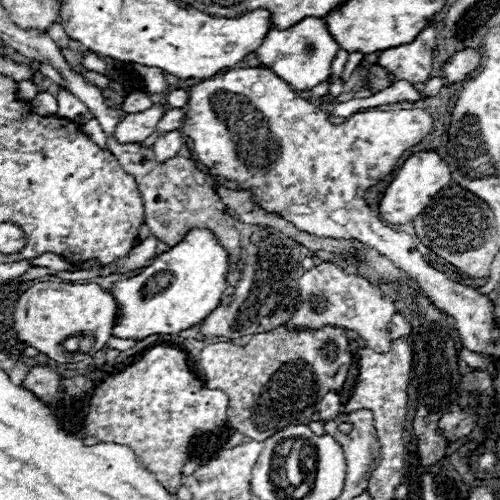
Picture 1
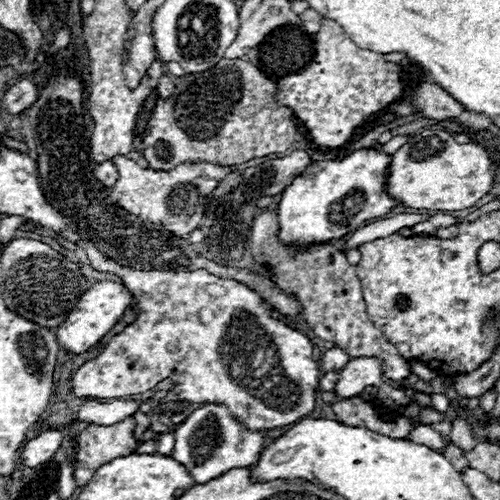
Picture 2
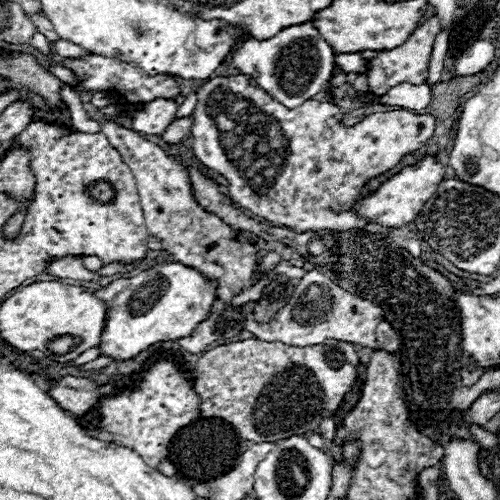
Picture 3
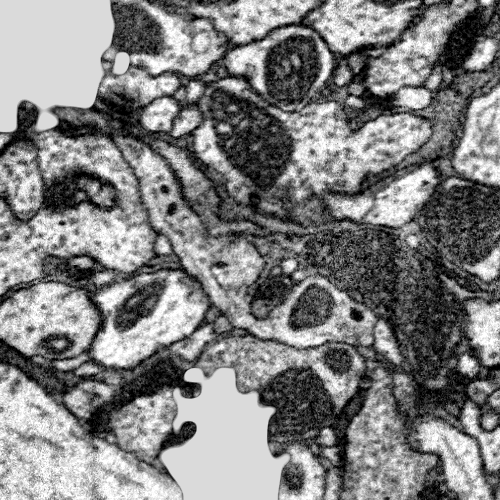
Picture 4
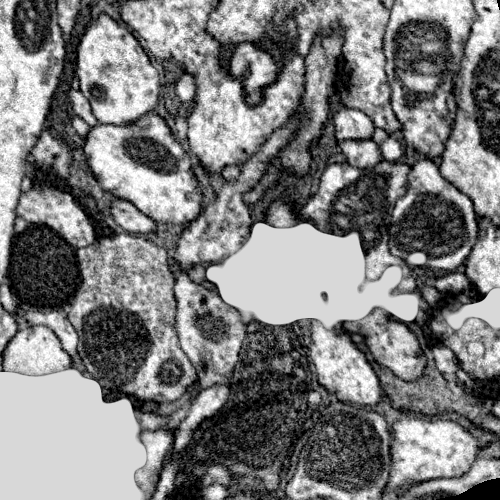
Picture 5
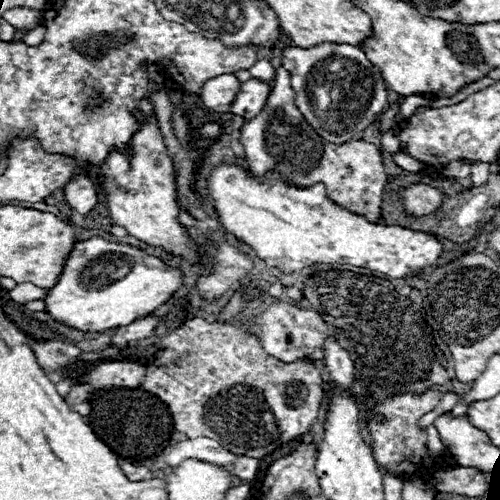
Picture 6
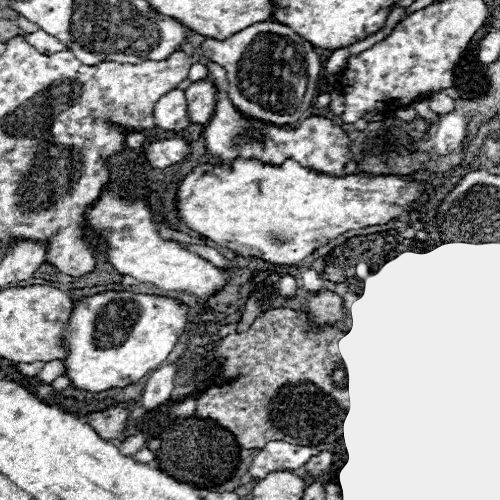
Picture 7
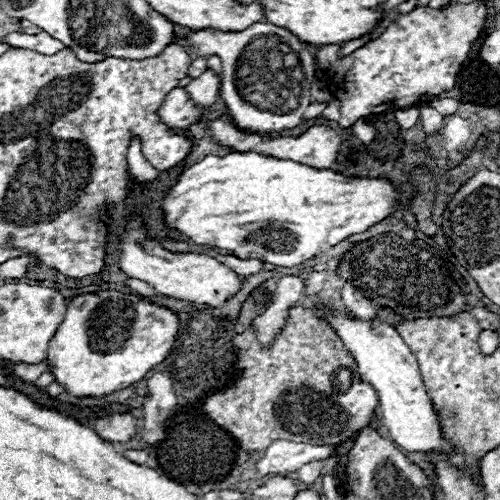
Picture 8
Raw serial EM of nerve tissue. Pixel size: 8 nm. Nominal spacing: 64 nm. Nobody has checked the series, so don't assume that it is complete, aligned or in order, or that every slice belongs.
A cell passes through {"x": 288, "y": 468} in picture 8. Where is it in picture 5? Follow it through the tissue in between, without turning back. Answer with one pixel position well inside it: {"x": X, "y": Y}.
{"x": 67, "y": 335}

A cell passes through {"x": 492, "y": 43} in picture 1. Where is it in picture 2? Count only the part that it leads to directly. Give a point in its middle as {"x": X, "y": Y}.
{"x": 4, "y": 366}

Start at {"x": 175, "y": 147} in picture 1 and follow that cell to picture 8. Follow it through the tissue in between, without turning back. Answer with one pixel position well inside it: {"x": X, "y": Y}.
{"x": 205, "y": 90}

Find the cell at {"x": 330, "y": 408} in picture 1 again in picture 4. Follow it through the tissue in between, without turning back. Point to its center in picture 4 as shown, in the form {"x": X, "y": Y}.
{"x": 328, "y": 438}

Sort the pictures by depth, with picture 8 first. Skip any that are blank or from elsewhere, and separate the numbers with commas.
8, 7, 6, 5, 4, 3, 2, 1

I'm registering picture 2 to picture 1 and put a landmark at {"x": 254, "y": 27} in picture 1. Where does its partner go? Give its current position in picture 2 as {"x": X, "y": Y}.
{"x": 256, "y": 473}

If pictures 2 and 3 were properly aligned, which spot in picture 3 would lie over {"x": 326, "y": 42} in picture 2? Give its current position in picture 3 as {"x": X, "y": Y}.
{"x": 165, "y": 455}

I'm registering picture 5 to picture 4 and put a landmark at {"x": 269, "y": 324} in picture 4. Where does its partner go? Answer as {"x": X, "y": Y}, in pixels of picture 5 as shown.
{"x": 186, "y": 291}

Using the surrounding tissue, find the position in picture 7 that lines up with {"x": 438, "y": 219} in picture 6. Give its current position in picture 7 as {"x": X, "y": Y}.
{"x": 415, "y": 155}

